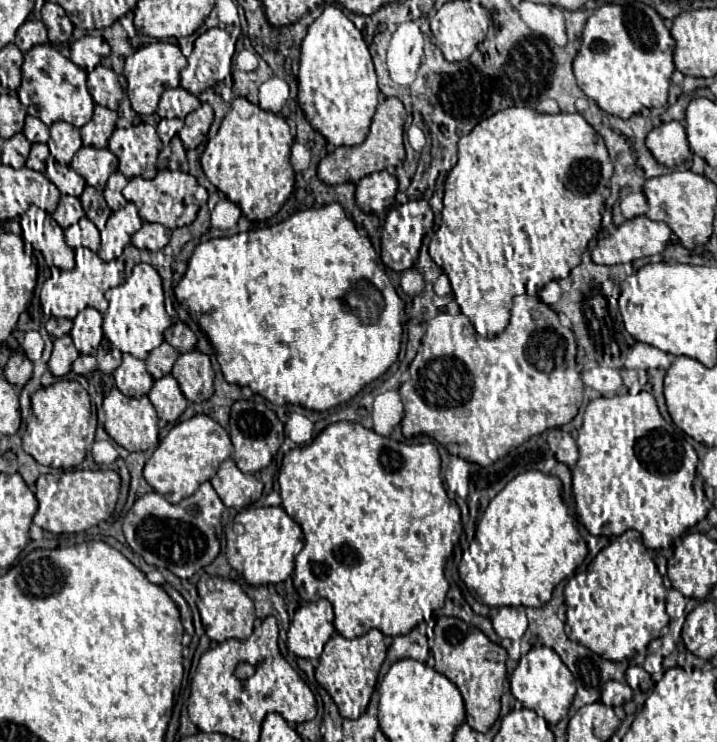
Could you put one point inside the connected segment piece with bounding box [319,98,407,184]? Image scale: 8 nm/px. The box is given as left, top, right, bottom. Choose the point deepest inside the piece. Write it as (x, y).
(383, 148)

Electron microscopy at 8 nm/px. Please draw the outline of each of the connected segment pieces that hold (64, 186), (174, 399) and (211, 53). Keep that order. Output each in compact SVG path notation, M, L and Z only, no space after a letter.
M51 150L49 152L50 155L46 162L45 176L57 186L62 195L80 196L86 186L85 180L69 166L71 162L67 166L63 166L63 164L59 164L53 158Z
M171 374L155 380L155 384L147 396L149 396L151 404L155 406L159 418L165 422L177 422L177 418L189 406L187 398L179 390L177 380Z
M211 28L200 36L203 40L199 44L195 40L193 54L187 58L187 64L191 58L193 70L197 68L197 72L203 72L199 76L203 76L203 90L207 90L231 74L235 40L221 28Z

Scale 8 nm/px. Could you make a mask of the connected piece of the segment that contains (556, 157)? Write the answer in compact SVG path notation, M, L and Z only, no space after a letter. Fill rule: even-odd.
M505 108L493 114L491 118L481 120L467 136L459 140L459 160L451 168L449 176L445 180L445 198L443 198L442 223L431 239L428 252L432 260L449 276L455 302L461 306L461 312L471 320L477 334L485 338L493 338L505 330L509 324L509 310L513 296L528 294L537 295L537 292L551 280L567 278L569 272L581 262L581 254L587 248L587 242L595 234L595 218L597 218L597 232L601 228L601 210L603 210L603 190L607 188L607 180L613 174L613 164L609 160L607 148L603 138L591 128L591 124L579 114L539 114L531 108Z

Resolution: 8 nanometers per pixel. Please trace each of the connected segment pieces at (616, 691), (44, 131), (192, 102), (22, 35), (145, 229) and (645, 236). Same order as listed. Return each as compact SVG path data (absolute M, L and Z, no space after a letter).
M611 680L601 687L600 700L608 706L622 706L630 701L632 696L633 690L625 682Z
M27 116L23 134L29 142L47 142L49 140L49 128L35 116Z
M169 88L161 96L157 114L161 118L181 118L183 120L189 112L197 110L199 106L201 106L199 98L193 96L191 92L181 90L181 88Z
M27 20L15 36L15 46L19 46L21 52L27 52L35 44L47 44L47 28L39 20Z
M145 222L141 230L133 236L133 246L137 246L139 250L155 252L167 246L167 242L169 242L167 230L161 224L151 224L151 222Z
M635 216L625 220L613 234L597 240L591 252L595 264L623 264L637 258L661 254L669 242L671 228L665 222L649 220L647 216Z

